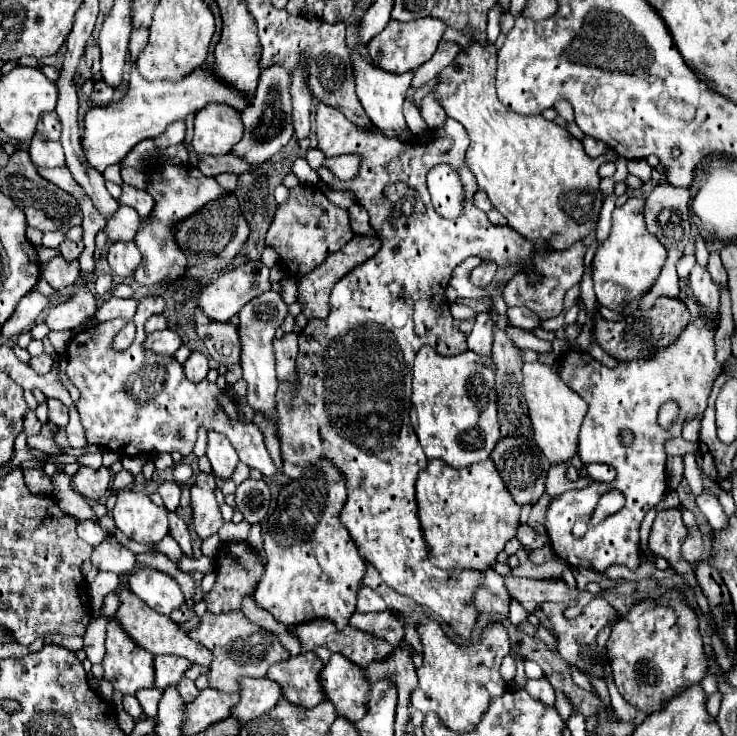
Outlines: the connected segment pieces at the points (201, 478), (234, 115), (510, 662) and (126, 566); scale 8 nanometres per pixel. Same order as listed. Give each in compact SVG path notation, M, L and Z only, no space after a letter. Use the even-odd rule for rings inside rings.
M199 474L191 486L191 506L195 518L195 532L201 540L217 534L223 524L219 504L213 496L215 490L215 476L213 474Z
M213 102L195 114L195 136L191 144L199 154L223 156L231 152L237 140L241 140L241 132L241 112L227 104Z
M507 656L503 660L503 664L501 664L501 676L503 676L503 680L507 684L513 682L513 676L515 676L515 660L513 660L513 656Z
M109 536L109 540L105 540L105 544L99 544L93 550L91 562L99 570L109 570L109 572L115 572L117 576L127 576L137 566L135 554L129 552L123 544L119 544L113 536Z

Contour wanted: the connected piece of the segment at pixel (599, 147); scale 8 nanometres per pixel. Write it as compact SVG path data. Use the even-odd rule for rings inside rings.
M585 136L583 138L583 146L585 146L585 152L591 156L591 158L597 158L597 156L603 156L607 152L607 144L597 140L597 138L591 138L591 136Z

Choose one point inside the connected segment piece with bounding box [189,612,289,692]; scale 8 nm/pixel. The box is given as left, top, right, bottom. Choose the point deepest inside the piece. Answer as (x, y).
(231, 637)

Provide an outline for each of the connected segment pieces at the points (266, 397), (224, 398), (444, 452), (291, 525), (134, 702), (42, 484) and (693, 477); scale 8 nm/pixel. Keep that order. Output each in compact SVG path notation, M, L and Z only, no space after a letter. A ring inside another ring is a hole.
M269 290L251 302L247 302L239 310L239 338L241 338L241 368L243 368L243 378L247 380L249 392L247 392L247 402L249 406L259 412L267 414L273 420L273 426L277 430L277 412L275 412L275 392L277 392L277 374L275 374L275 352L273 352L273 338L275 330L281 326L283 318L287 316L287 304L283 298Z
M161 296L143 298L133 318L137 336L131 346L117 352L109 346L109 336L115 336L123 326L123 318L101 322L93 328L79 332L67 346L67 376L81 392L75 404L81 416L89 444L107 448L123 456L139 456L153 452L193 452L197 430L207 428L221 432L235 446L241 462L259 470L263 476L275 474L275 464L263 444L263 434L255 424L243 422L235 400L221 390L215 382L203 380L199 384L187 380L183 366L171 358L151 350L143 350L145 330L143 324L157 312L163 312L165 302Z
M425 346L421 348L421 352L417 352L417 358L415 358L415 366L413 366L413 396L411 396L411 402L413 402L413 408L411 408L411 424L415 428L415 434L427 454L429 460L433 458L439 458L443 460L445 464L453 466L453 468L465 468L465 466L471 466L471 464L477 464L477 462L483 462L489 458L489 452L495 448L497 440L501 438L501 430L499 430L499 418L497 418L497 398L495 398L495 372L493 372L493 360L481 360L481 356L477 356L475 352L463 352L463 354L455 354L455 356L441 356L435 348L431 346Z
M317 460L303 476L285 484L277 508L265 526L265 574L253 594L255 602L279 622L295 626L315 618L329 618L345 628L357 604L357 590L367 564L357 548L347 542L339 514L347 500L343 472L331 460Z
M125 694L125 696L123 696L123 708L125 708L135 720L141 718L141 714L143 714L143 708L141 708L139 700L137 700L135 696L131 696L131 694Z
M23 468L23 474L25 474L25 484L31 492L37 492L37 494L51 494L53 492L53 484L51 484L51 478L43 474L43 470L37 470L37 468Z
M685 454L685 480L689 482L691 486L691 492L695 496L701 496L705 486L703 486L703 480L701 480L701 472L697 468L697 460L695 460L695 454Z

